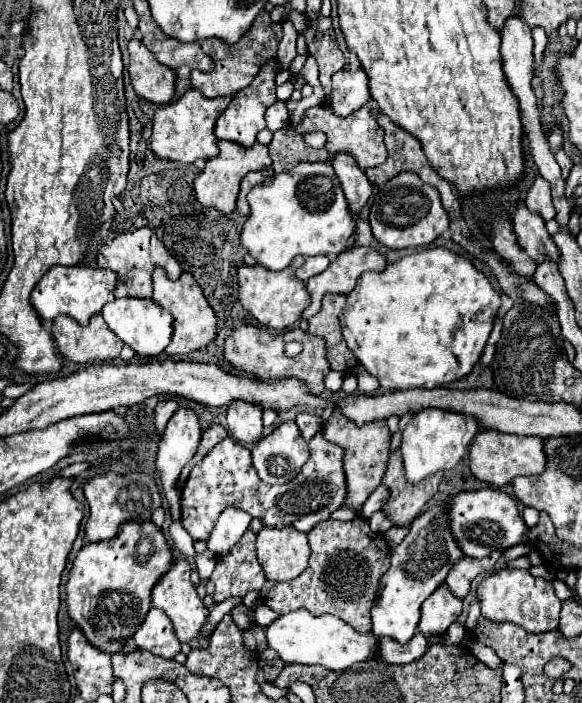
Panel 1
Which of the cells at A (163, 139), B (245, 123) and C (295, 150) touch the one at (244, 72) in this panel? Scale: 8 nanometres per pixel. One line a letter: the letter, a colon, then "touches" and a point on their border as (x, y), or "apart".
A: touches (210, 97)
B: touches (253, 76)
C: apart

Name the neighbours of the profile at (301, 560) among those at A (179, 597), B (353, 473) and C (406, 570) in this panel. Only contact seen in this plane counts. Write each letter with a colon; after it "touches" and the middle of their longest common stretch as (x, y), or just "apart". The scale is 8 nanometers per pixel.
A: apart
B: apart
C: apart

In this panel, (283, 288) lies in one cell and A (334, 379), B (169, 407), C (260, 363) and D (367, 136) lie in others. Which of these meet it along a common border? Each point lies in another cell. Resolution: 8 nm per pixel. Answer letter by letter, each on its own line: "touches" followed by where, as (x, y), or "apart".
A: apart
B: apart
C: touches (270, 329)
D: apart

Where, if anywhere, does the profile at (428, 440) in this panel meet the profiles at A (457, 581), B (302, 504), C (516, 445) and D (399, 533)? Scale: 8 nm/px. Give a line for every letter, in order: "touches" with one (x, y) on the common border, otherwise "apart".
A: apart
B: apart
C: touches (472, 440)
D: apart

